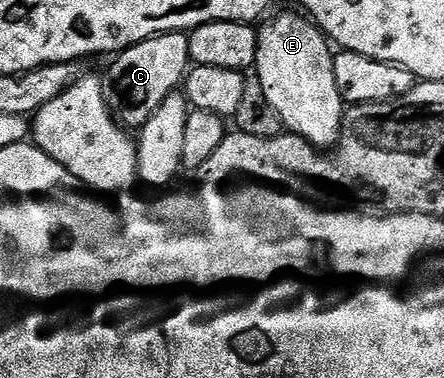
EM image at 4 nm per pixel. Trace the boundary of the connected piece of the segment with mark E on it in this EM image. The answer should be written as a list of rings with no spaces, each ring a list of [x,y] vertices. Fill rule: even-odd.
[[[277,16],[260,25],[255,74],[278,121],[285,123],[292,135],[302,136],[314,148],[329,150],[341,136],[343,115],[339,86],[335,86],[335,52],[312,19],[301,16]]]

